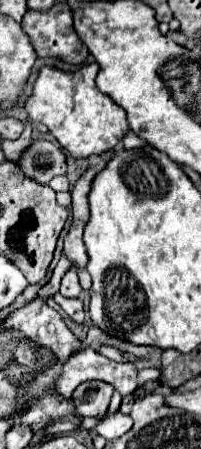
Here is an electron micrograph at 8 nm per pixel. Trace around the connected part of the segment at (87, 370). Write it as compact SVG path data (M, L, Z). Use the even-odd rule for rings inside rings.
M82 349L68 357L52 389L60 397L68 399L80 383L98 379L114 385L120 395L132 395L136 389L136 375L138 373L132 363L114 363L94 349Z

